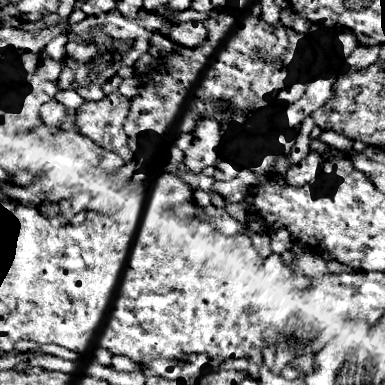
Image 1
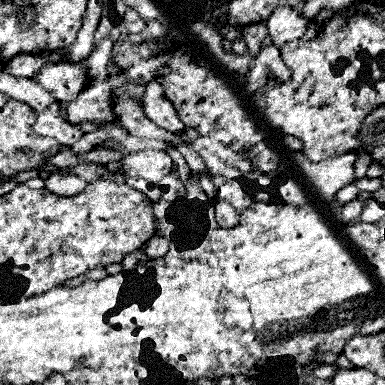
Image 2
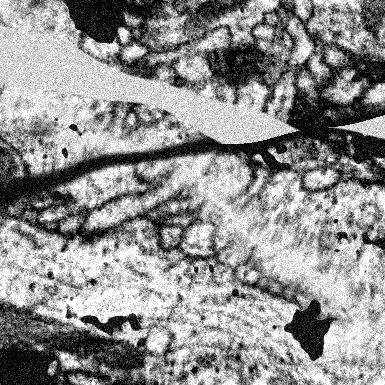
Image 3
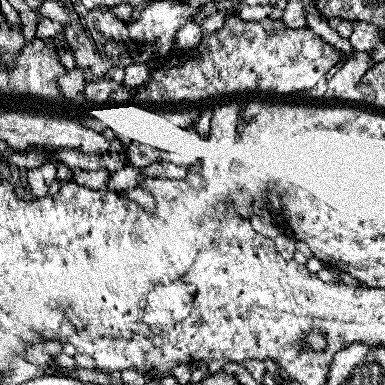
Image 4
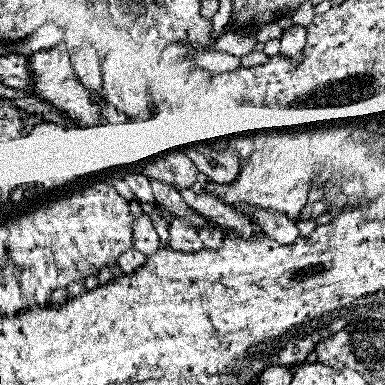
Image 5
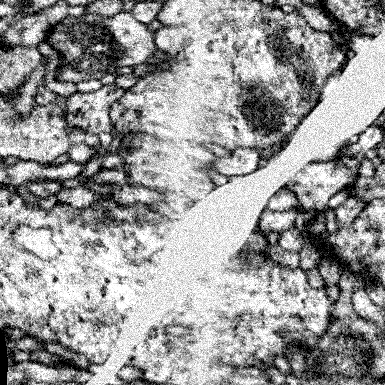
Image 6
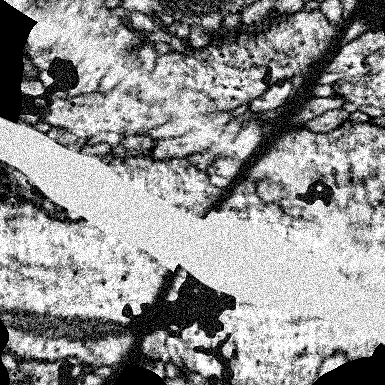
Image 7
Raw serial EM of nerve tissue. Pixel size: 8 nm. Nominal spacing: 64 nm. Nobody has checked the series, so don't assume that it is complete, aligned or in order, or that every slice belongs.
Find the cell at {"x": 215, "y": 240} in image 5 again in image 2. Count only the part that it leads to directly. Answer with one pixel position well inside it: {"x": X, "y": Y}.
{"x": 225, "y": 216}

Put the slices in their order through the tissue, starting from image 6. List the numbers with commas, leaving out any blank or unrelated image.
6, 1, 4, 7, 2, 3, 5

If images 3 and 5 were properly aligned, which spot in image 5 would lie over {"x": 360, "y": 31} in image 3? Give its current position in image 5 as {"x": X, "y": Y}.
{"x": 12, "y": 17}

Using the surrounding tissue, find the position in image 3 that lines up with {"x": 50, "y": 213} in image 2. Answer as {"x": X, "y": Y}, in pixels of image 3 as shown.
{"x": 331, "y": 207}

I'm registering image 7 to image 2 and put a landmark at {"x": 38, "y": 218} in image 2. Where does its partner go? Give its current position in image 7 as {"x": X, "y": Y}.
{"x": 356, "y": 149}

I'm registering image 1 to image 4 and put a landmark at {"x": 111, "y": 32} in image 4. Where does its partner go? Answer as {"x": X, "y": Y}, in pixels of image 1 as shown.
{"x": 116, "y": 30}

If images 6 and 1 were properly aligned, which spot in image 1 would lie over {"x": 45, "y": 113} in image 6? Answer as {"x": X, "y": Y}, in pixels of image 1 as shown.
{"x": 43, "y": 121}

